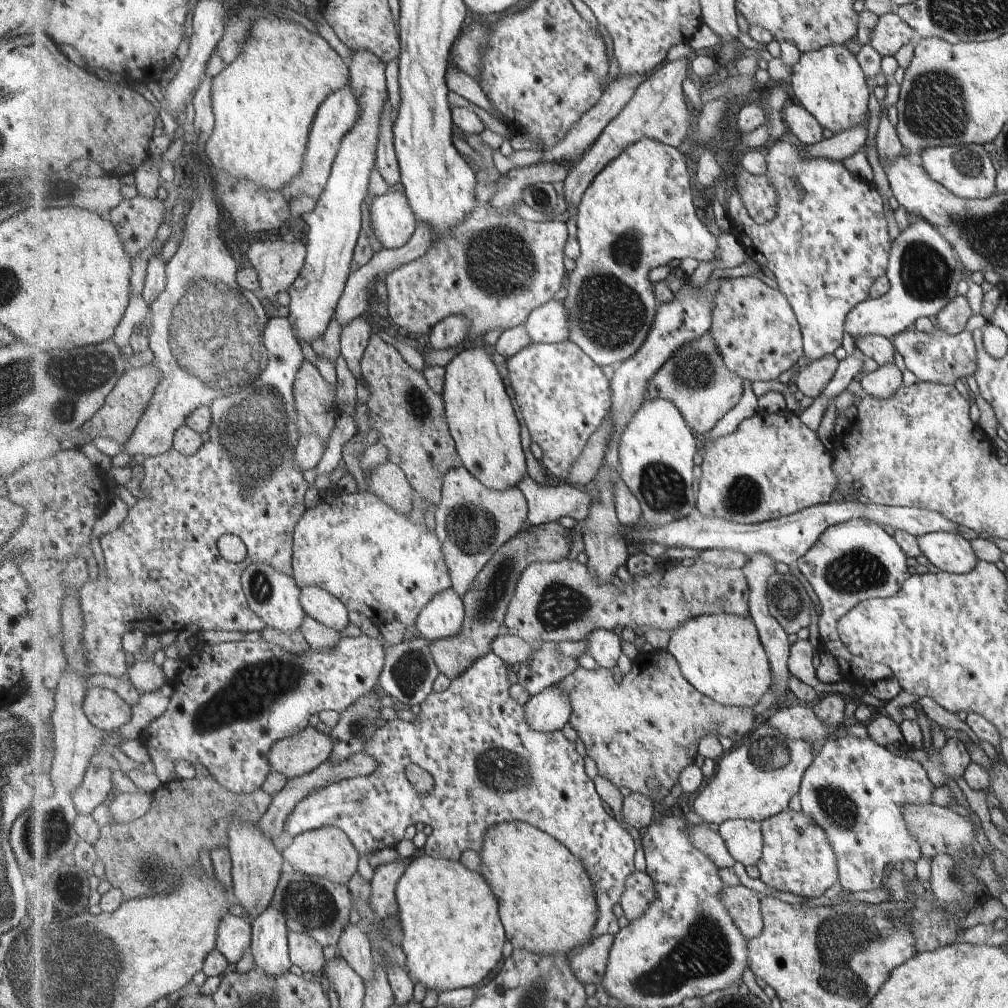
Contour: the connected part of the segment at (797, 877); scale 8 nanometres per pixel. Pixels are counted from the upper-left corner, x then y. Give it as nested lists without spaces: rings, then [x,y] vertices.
[[[791,808],[761,822],[764,853],[758,862],[760,879],[772,889],[795,896],[819,898],[840,883],[838,858],[827,831],[802,810]]]

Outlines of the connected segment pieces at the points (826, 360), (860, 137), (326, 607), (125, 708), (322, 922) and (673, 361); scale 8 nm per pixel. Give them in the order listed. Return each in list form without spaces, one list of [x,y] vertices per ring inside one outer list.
[[[834,355],[824,356],[818,361],[803,365],[792,381],[803,395],[817,398],[837,376],[839,365],[840,361]]]
[[[867,123],[844,133],[834,135],[830,139],[823,139],[814,145],[807,146],[807,152],[812,158],[833,159],[834,161],[845,160],[861,152],[867,142]]]
[[[303,587],[300,590],[300,603],[309,617],[337,632],[351,623],[348,606],[324,587]]]
[[[91,687],[87,690],[84,711],[96,727],[113,734],[129,724],[134,710],[114,690]]]
[[[297,872],[293,874],[282,874],[271,905],[277,907],[281,912],[286,914],[289,930],[309,931],[309,934],[312,934],[323,946],[338,944],[345,927],[349,924],[351,908],[355,907],[348,885],[334,883],[333,881],[321,877],[314,877]]]
[[[711,332],[683,345],[652,378],[647,398],[673,401],[697,435],[707,434],[743,396],[743,379],[725,364]]]

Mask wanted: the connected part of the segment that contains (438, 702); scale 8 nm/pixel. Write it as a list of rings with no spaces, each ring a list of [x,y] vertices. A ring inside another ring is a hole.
[[[492,650],[489,651],[483,658],[480,658],[472,664],[463,675],[452,680],[451,686],[444,691],[432,691],[427,697],[427,700],[420,705],[420,713],[415,720],[409,722],[400,719],[393,719],[392,721],[386,721],[381,727],[377,728],[375,734],[373,734],[371,740],[364,746],[364,752],[371,755],[376,759],[378,769],[370,775],[362,777],[351,777],[350,779],[342,780],[338,783],[320,788],[318,791],[314,791],[307,798],[304,798],[296,807],[293,812],[290,812],[289,818],[286,820],[285,830],[293,837],[298,834],[318,829],[326,826],[336,826],[344,830],[349,838],[352,839],[353,844],[360,851],[360,854],[367,854],[367,852],[377,852],[383,850],[383,848],[394,848],[405,838],[405,832],[411,824],[417,824],[422,822],[423,825],[428,825],[432,829],[432,832],[427,836],[427,842],[423,846],[424,855],[431,856],[436,859],[451,859],[452,861],[459,861],[461,854],[465,850],[474,850],[478,854],[482,851],[484,845],[484,838],[487,837],[488,830],[493,825],[500,824],[503,821],[525,821],[531,823],[533,826],[548,832],[553,835],[553,838],[562,842],[569,850],[584,864],[584,867],[591,875],[592,881],[596,888],[597,904],[599,906],[599,920],[596,922],[595,936],[612,934],[616,936],[620,932],[619,924],[617,924],[618,917],[615,916],[615,904],[621,904],[622,898],[625,894],[626,882],[628,878],[636,871],[635,870],[635,852],[637,852],[637,846],[635,846],[635,840],[633,836],[615,820],[607,810],[605,810],[605,801],[599,792],[597,792],[596,784],[594,780],[587,776],[585,772],[585,766],[583,766],[583,758],[579,756],[577,748],[575,748],[575,741],[565,738],[565,734],[561,730],[553,732],[541,732],[535,730],[526,721],[526,706],[519,704],[517,700],[513,700],[511,696],[511,676],[509,676],[509,666],[504,661],[504,658],[497,656]],[[409,764],[418,764],[421,768],[425,768],[427,772],[430,772],[435,779],[435,786],[431,793],[421,794],[413,788],[411,782],[406,775],[407,766]]]

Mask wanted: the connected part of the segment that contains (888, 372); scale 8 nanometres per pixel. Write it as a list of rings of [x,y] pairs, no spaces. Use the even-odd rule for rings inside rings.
[[[887,363],[878,366],[872,373],[863,373],[861,386],[872,397],[886,399],[893,396],[902,386],[901,373],[893,363]]]

